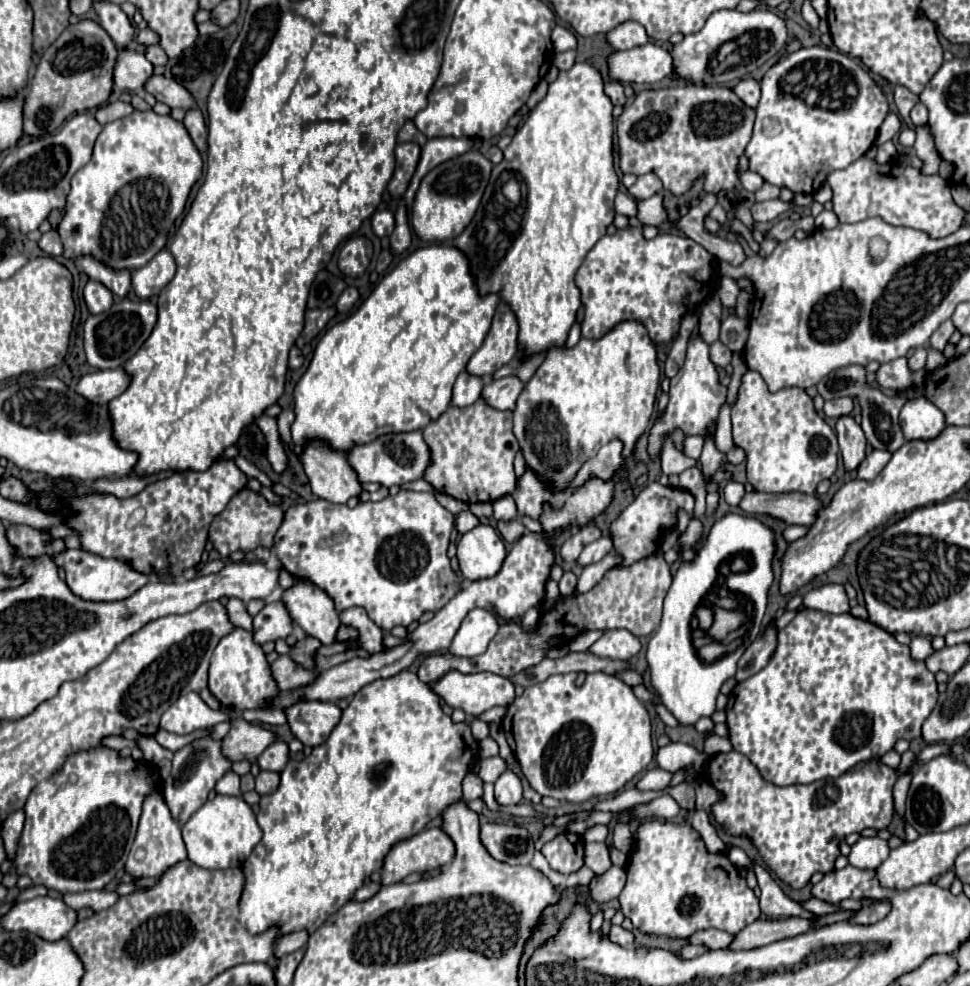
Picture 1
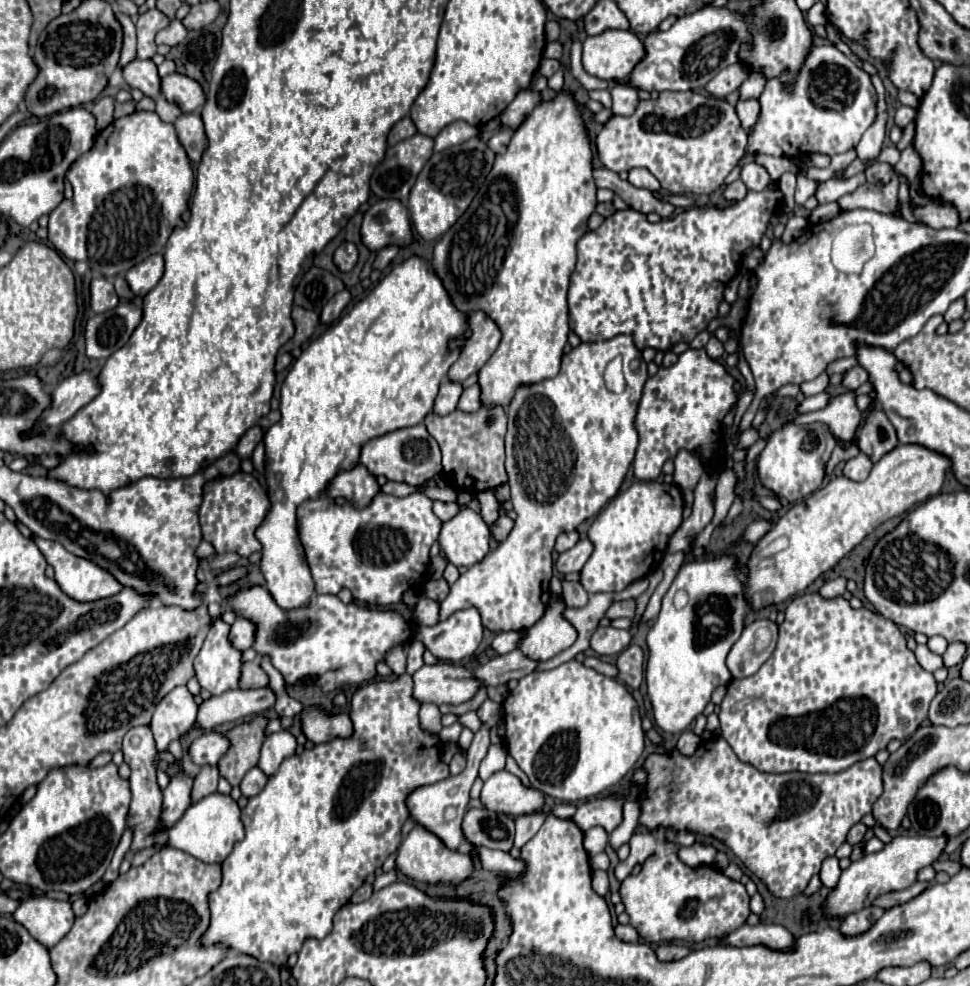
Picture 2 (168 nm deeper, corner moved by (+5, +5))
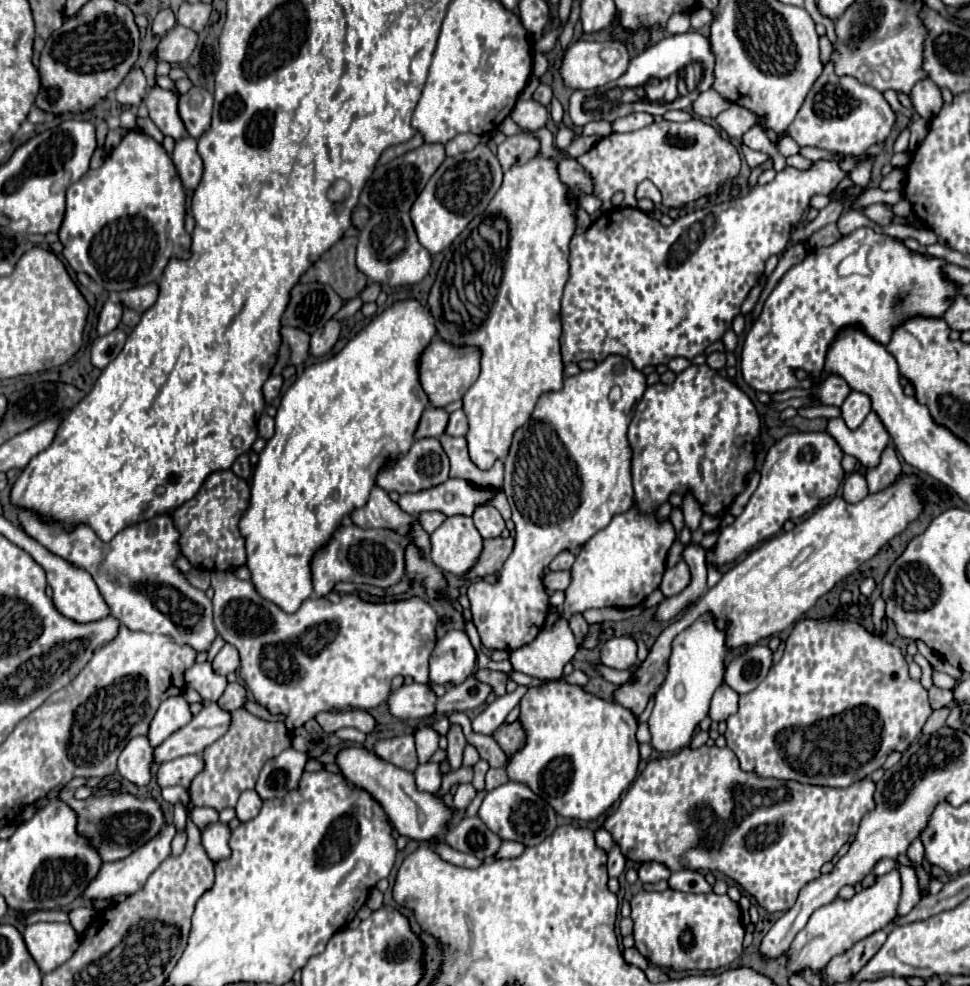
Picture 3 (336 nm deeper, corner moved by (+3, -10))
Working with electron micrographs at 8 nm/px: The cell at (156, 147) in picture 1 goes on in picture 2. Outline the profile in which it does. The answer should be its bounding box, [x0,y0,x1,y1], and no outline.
[48,111,194,277]

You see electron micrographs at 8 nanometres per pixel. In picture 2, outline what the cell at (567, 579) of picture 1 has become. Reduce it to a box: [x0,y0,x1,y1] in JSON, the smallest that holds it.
[562,581,590,607]

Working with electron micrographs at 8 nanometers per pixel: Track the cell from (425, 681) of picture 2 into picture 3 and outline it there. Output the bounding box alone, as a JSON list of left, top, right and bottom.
[388,684,436,720]

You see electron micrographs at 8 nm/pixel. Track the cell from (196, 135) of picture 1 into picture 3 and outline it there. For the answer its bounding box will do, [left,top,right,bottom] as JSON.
[172,136,202,190]

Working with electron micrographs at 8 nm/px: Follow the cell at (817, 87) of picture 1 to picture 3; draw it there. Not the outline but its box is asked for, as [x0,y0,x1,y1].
[788,64,896,156]

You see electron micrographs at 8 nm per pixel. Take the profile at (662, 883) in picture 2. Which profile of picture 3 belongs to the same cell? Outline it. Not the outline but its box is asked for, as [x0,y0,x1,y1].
[630,892,744,970]

